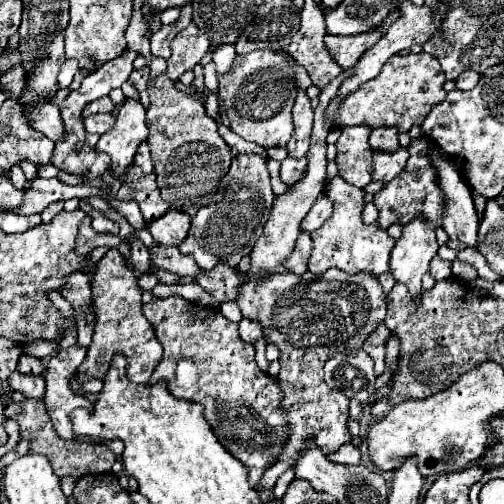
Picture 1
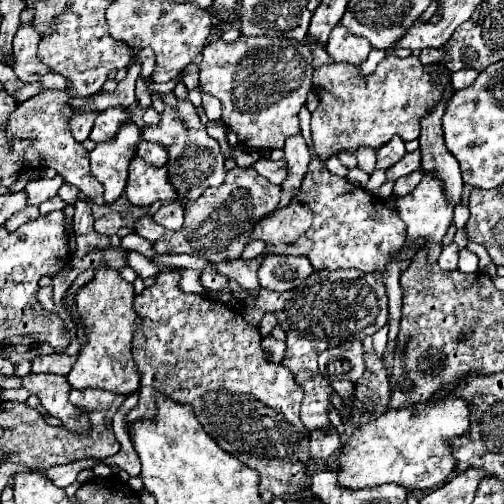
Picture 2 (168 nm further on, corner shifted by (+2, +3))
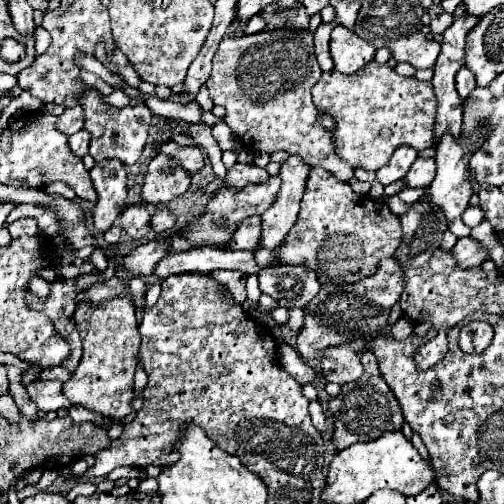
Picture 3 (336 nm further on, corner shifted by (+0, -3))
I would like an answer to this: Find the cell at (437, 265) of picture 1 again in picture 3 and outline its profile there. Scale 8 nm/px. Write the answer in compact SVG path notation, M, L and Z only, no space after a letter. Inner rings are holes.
M460 238L456 242L456 246L452 248L452 254L456 256L458 264L462 268L470 268L470 266L480 266L486 258L488 258L488 250L476 242L474 238Z

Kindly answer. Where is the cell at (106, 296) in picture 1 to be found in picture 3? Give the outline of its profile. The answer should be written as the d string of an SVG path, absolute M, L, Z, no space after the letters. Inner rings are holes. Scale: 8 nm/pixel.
M112 298L98 306L80 302L74 312L74 322L82 338L82 360L72 372L72 378L62 384L64 396L72 404L80 404L106 418L122 420L132 412L130 398L134 392L134 372L138 366L136 352L140 350L140 334L136 334L134 304L130 298Z

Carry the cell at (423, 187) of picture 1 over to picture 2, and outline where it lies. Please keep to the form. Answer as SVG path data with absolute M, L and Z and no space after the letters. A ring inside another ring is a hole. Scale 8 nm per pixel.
M412 172L410 176L398 178L398 180L394 182L394 196L396 196L396 198L402 198L402 196L410 194L410 192L418 186L420 180L422 180L422 172Z

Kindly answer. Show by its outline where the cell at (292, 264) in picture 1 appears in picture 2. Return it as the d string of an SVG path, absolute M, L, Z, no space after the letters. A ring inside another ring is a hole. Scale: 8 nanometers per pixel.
M266 256L258 270L258 280L260 286L282 292L300 286L312 270L310 260L304 256Z

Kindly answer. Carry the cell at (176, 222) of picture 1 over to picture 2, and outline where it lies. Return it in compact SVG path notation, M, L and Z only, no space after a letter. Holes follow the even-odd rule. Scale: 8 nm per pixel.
M170 202L160 206L160 210L152 216L152 220L160 226L164 226L166 230L178 230L182 228L182 220L184 220L184 206L178 202Z

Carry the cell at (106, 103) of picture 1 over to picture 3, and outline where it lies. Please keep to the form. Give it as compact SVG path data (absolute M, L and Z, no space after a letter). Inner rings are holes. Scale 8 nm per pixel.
M80 130L72 136L68 136L68 146L70 150L78 156L78 158L84 158L88 154L88 146L90 146L90 134L86 130Z

